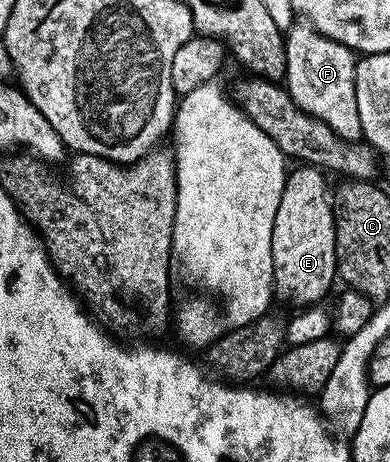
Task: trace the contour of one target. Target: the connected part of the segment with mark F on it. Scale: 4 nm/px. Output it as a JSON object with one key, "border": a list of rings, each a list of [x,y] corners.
{"border":[[[295,23],[285,33],[285,54],[287,55],[287,67],[285,68],[284,84],[289,90],[291,99],[307,115],[327,123],[335,135],[345,141],[354,143],[362,140],[361,124],[359,123],[359,107],[355,103],[355,67],[358,58],[352,49],[340,45],[338,41],[327,39],[317,29],[308,23]]]}

